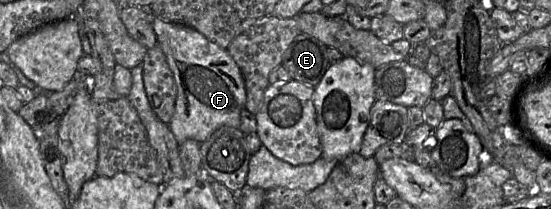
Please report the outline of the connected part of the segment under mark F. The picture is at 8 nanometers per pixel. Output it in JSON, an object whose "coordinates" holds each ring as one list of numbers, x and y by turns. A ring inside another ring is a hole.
{"coordinates":[[153,17,153,29,157,45,164,52,174,77,176,88,175,111,168,126,180,145,188,139,204,142,222,126,238,128,246,103,246,87,241,70,227,49,209,41,204,35,187,26,178,25]]}

